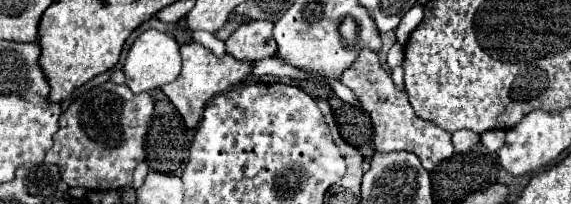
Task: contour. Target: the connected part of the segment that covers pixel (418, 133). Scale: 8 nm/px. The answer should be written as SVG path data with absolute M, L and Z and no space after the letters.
M362 49L358 61L344 71L342 83L358 95L364 111L370 115L374 123L376 151L412 151L428 171L434 171L444 159L452 157L450 135L432 125L432 121L416 117L414 109L408 103L406 93L394 87L390 71L380 63L376 53L372 53L370 49Z

